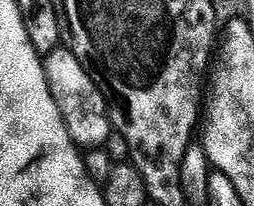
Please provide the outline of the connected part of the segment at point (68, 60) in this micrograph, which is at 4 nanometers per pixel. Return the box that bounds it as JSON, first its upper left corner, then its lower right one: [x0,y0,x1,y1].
[44,47,111,151]

